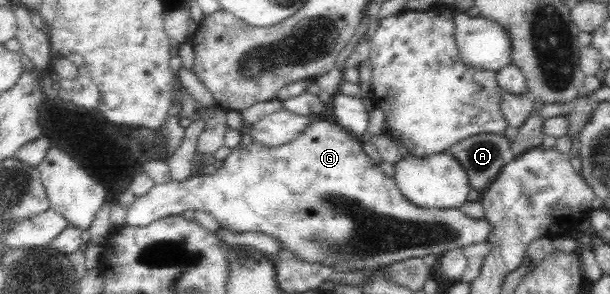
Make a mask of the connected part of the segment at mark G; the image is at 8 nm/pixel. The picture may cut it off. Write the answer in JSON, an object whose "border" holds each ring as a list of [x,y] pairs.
{"border":[[[326,119],[307,127],[305,133],[295,141],[287,145],[283,143],[275,149],[254,142],[243,149],[238,146],[224,160],[222,168],[213,174],[193,175],[185,181],[172,179],[169,183],[154,184],[149,193],[136,196],[135,201],[126,208],[124,226],[147,227],[149,223],[163,217],[180,215],[187,209],[207,211],[219,221],[221,228],[237,234],[263,231],[296,257],[341,272],[375,269],[411,257],[439,257],[452,250],[482,243],[489,235],[484,217],[467,217],[459,208],[427,209],[409,203],[400,194],[394,179],[383,174],[379,165],[371,163],[369,156],[361,149],[359,137]]]}

